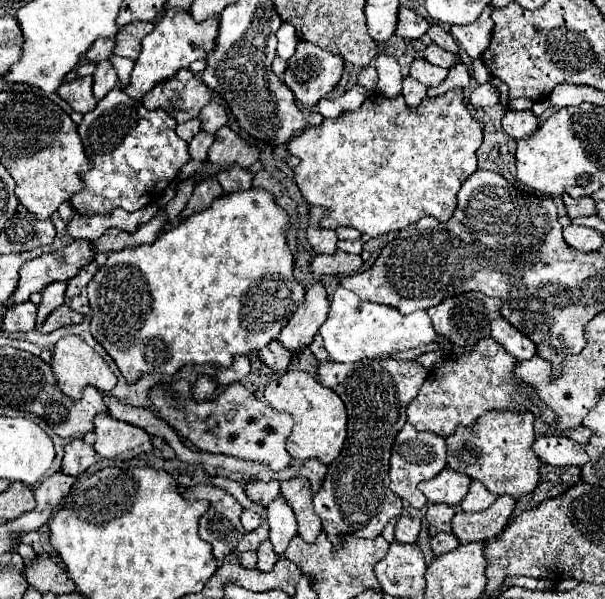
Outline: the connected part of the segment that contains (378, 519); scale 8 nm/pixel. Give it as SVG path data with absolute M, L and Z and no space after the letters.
M379 358L353 364L325 362L317 368L317 374L321 384L335 390L345 402L349 424L345 446L329 464L325 482L313 498L315 512L335 546L339 546L339 534L357 534L361 538L379 536L383 526L393 518L399 518L403 510L401 498L389 488L389 460L395 436L407 422L405 410L429 372L417 362Z

